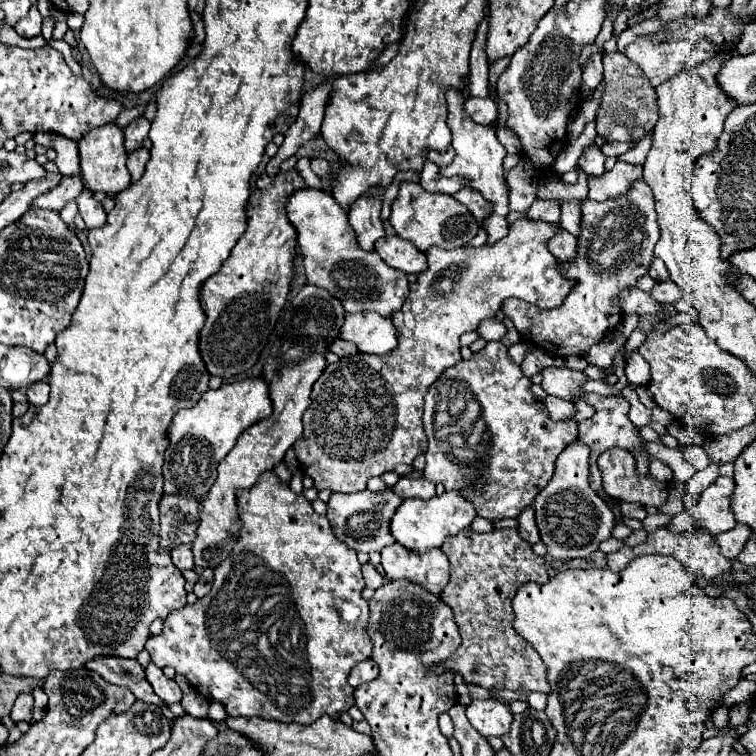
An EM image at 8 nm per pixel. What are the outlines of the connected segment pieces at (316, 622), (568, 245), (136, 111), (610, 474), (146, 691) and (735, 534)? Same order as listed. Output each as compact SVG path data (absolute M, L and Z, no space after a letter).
M273 472L261 474L259 482L247 492L241 490L237 496L239 502L239 516L243 520L243 530L237 546L225 558L217 568L215 568L215 582L213 588L207 596L199 598L193 606L183 606L181 610L171 612L165 622L163 622L163 632L157 636L149 636L145 650L151 654L151 662L159 668L173 666L177 674L185 674L187 680L195 686L199 694L203 694L207 700L217 700L225 706L229 716L257 716L257 718L267 718L267 720L279 720L279 722L297 722L297 724L311 724L315 722L321 714L329 714L331 718L337 718L341 710L349 710L355 700L353 700L353 686L347 682L347 676L351 668L361 662L371 658L373 652L373 642L367 634L367 620L369 620L369 606L367 600L363 600L361 590L365 588L363 576L361 576L361 564L357 562L355 550L347 548L343 542L339 542L333 532L331 524L327 522L325 516L315 514L311 508L311 502L305 500L305 496L293 494L287 484L281 484Z
M561 232L551 238L549 242L551 252L561 260L561 262L575 262L575 248L577 248L577 238L569 232Z
M146 104L136 108L123 110L123 112L121 112L121 114L119 114L119 116L117 117L116 124L124 129L126 125L135 120L135 118L138 118L139 116L144 116L145 109Z
M611 448L599 456L597 464L607 496L637 502L641 506L661 506L667 500L669 488L657 482L653 476L639 478L635 474L635 458L627 450Z
M103 656L103 658L93 658L91 662L87 662L85 668L97 672L109 684L129 688L139 700L143 700L147 704L163 706L163 702L159 702L159 698L155 698L155 692L151 690L151 684L145 678L145 670L137 660Z
M735 526L735 528L731 528L731 530L723 532L723 534L717 534L715 536L715 542L719 544L721 554L725 558L731 558L733 560L743 550L749 534L751 534L751 530L747 530L747 526Z

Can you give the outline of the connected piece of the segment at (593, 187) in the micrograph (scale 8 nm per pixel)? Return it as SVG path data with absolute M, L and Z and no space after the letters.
M617 162L611 172L603 174L603 178L587 178L589 182L589 198L591 200L607 200L613 196L621 196L627 192L633 180L639 180L643 176L641 164L627 164Z

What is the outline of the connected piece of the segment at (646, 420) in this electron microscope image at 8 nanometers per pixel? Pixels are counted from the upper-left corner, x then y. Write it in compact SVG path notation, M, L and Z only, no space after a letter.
M625 384L625 388L621 390L623 396L629 398L629 404L631 404L631 410L629 410L629 420L635 424L635 426L651 426L651 410L639 400L637 392L635 392L635 386L633 384Z

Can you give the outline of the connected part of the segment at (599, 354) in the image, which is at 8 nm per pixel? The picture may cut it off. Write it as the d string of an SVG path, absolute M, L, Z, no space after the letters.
M616 330L613 334L613 338L608 343L597 343L597 346L593 346L589 352L587 352L587 360L592 365L606 368L612 365L613 358L623 346L623 336L621 332Z

